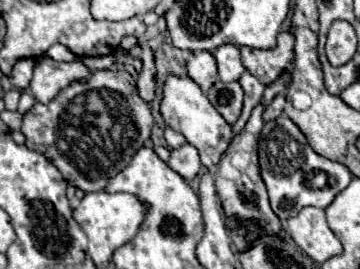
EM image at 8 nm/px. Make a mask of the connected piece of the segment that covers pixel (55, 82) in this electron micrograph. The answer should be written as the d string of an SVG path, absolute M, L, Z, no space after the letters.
M42 59L34 67L30 91L40 103L48 103L74 81L88 81L90 77L92 71L80 59L74 59L70 63Z

